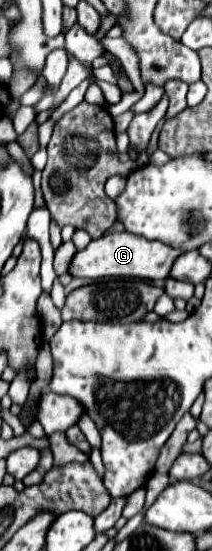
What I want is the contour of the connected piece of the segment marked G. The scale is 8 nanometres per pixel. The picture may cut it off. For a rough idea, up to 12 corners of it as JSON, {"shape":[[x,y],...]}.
{"shape":[[126,232],[70,260],[80,278],[164,280],[180,250]]}

